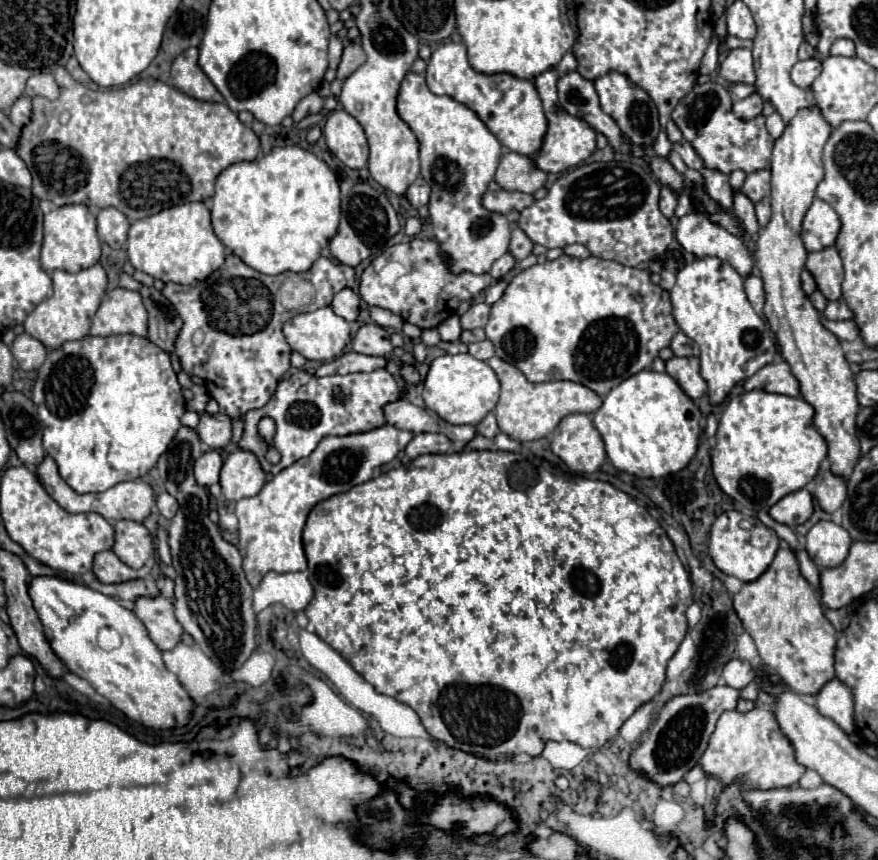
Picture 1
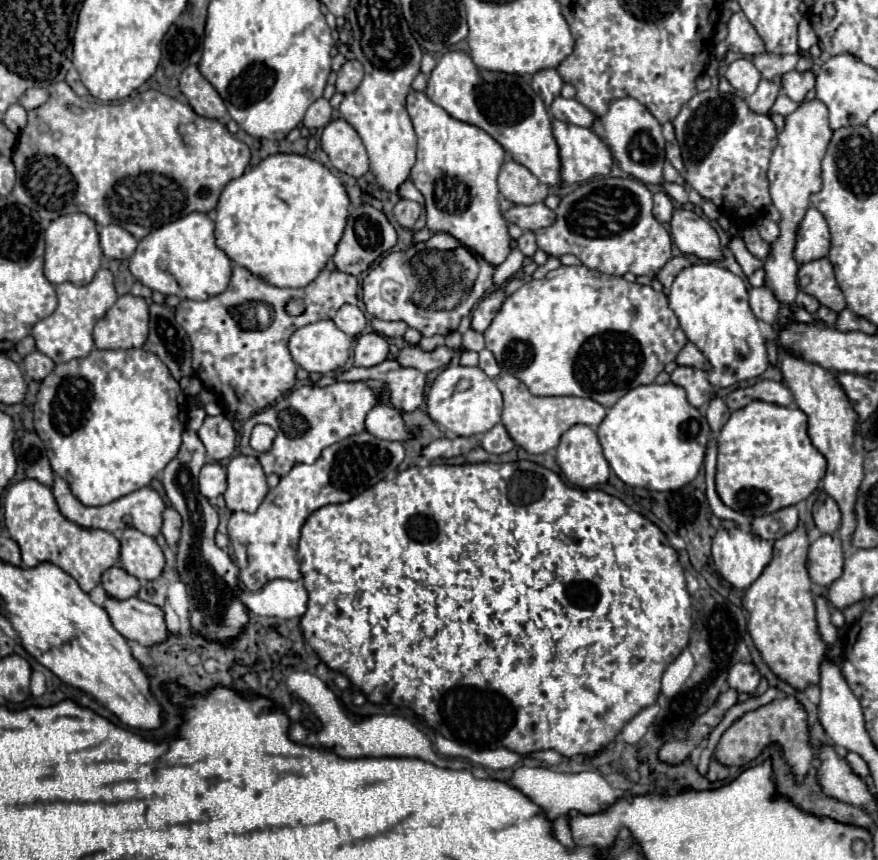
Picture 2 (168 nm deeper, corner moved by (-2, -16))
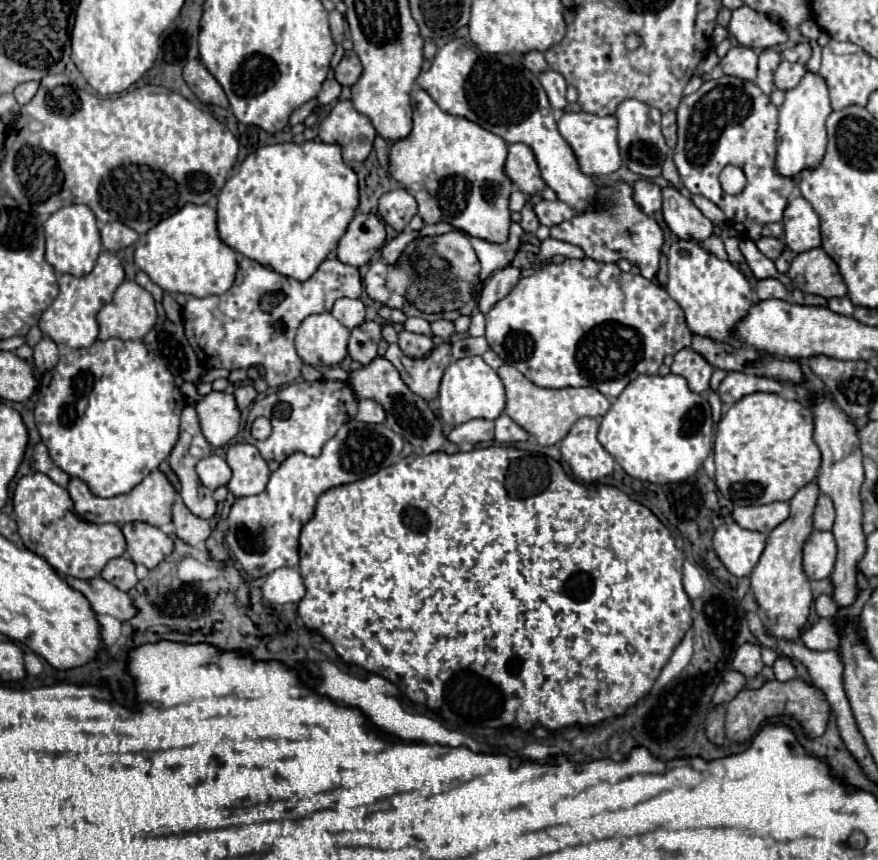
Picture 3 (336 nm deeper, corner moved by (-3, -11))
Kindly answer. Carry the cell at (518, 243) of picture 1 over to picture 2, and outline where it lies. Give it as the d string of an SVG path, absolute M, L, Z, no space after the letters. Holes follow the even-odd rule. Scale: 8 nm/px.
M524 232L520 238L518 238L518 250L526 256L526 258L532 258L534 252L536 252L536 240L534 240L534 234L532 232Z

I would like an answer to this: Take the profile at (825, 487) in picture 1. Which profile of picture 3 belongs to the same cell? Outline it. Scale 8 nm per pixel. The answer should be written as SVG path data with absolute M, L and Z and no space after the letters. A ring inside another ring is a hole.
M819 495L815 513L813 513L813 527L817 531L831 531L833 521L835 521L835 509L833 509L831 499L827 495Z

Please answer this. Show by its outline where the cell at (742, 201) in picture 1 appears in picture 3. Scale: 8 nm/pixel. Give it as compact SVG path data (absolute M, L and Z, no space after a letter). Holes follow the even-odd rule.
M761 237L759 241L757 241L757 247L759 247L759 251L763 253L763 255L767 255L769 259L777 259L781 253L783 253L783 249L785 249L785 245L783 245L783 241L781 239L775 239L775 237Z

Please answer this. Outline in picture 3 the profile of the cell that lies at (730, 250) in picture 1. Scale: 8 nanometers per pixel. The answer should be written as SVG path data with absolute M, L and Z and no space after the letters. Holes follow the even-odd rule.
M663 187L663 219L667 227L679 237L693 237L697 241L705 241L713 233L713 223L693 205L689 197L685 197L675 187Z

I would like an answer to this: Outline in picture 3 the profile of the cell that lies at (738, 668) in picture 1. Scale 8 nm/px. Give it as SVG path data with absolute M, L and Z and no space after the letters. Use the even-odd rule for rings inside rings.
M743 643L733 659L733 669L741 671L745 677L755 677L763 669L761 647L757 643Z

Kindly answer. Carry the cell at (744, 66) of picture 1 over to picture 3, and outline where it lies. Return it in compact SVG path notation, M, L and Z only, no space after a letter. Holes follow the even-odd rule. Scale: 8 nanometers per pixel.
M735 45L721 59L721 67L725 75L755 81L757 79L757 53L751 47Z

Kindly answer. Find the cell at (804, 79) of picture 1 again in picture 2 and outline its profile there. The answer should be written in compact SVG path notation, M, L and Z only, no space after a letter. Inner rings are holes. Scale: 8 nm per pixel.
M808 70L808 72L788 72L784 74L784 82L782 82L782 90L784 94L794 100L794 102L802 102L804 96L816 86L816 76Z

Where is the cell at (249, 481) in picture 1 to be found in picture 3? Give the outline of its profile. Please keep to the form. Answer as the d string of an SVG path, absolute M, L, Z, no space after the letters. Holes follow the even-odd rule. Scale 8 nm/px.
M249 443L231 445L227 451L227 463L233 471L233 477L227 487L235 497L257 495L265 489L271 471L255 445Z

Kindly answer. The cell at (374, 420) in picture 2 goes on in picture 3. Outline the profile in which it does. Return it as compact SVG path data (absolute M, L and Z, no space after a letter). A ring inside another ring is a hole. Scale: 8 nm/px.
M361 399L355 419L363 423L381 423L385 419L385 411L381 411L379 403L373 403L371 399Z

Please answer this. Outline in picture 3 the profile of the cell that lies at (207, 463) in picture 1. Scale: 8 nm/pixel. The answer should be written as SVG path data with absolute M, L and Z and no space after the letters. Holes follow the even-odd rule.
M219 455L203 457L197 463L197 473L199 473L201 483L205 487L209 487L211 491L215 491L221 485L227 485L229 479L231 479L231 469L229 469L227 461L223 457L219 457Z

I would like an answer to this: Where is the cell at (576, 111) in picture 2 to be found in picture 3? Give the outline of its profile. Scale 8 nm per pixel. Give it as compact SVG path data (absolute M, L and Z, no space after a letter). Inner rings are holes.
M549 69L545 73L539 73L539 81L541 81L543 89L547 91L551 107L553 109L563 109L567 105L567 99L565 99L565 89L567 89L565 79L557 71Z

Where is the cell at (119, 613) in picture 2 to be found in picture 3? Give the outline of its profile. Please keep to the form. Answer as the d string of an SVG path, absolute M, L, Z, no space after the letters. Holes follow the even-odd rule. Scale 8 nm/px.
M63 577L63 579L69 583L69 587L87 597L95 613L107 613L119 621L125 621L133 617L133 611L137 611L125 591L117 591L117 587L113 587L101 577L93 577L87 581L75 577Z

